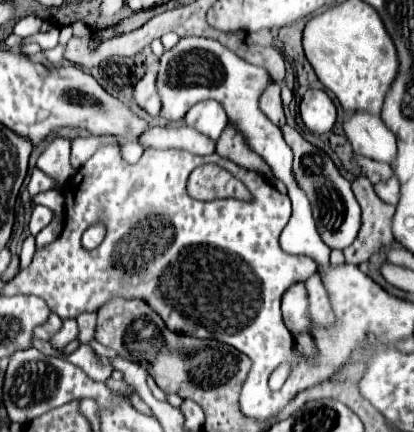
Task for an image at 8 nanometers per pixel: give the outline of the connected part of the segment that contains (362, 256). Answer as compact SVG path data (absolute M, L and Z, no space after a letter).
M358 176L352 182L352 192L362 208L362 226L358 238L344 250L344 256L348 264L362 264L394 244L392 216L396 208L374 194L374 186L366 176Z

